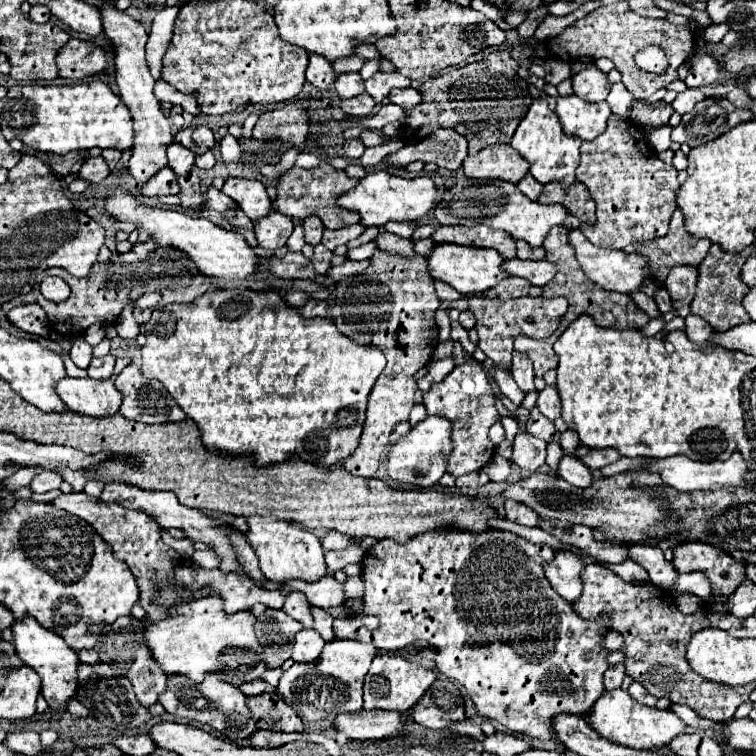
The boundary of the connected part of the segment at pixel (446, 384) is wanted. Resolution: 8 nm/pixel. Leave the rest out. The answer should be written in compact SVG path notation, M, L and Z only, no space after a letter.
M466 360L464 364L456 366L442 382L434 382L424 394L424 406L428 414L448 418L454 424L454 450L448 460L450 474L470 474L474 470L480 470L492 458L494 444L488 440L488 428L500 420L500 414L494 406L494 394L480 362Z

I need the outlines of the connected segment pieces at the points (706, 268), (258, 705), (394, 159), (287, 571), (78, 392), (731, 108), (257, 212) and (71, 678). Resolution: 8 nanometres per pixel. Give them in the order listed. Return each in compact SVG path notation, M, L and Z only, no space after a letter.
M712 244L708 256L698 266L698 288L696 288L696 296L690 304L690 312L696 316L702 316L712 328L716 328L716 332L732 330L734 326L738 326L742 322L750 322L750 316L746 314L746 310L742 306L742 298L746 296L746 290L750 290L750 288L740 278L740 270L750 254L754 254L754 244L750 244L746 250L734 252L734 254L726 254L718 244Z
M274 692L250 696L248 708L252 712L252 718L256 720L258 730L282 730L282 732L304 730L302 720L292 710L292 706L286 706L286 702L282 702L282 698L278 698L278 694Z
M436 130L432 136L420 140L418 144L406 144L398 152L390 152L384 156L386 166L404 168L410 162L434 162L438 168L458 170L468 156L466 152L466 138L454 130Z
M256 516L254 520L248 520L248 530L244 532L244 536L250 542L250 546L254 546L260 558L260 570L266 574L268 580L282 582L290 578L300 578L306 582L316 582L326 574L322 542L316 534L312 534L300 524L294 526L292 522Z
M62 378L56 382L58 396L66 402L72 412L88 416L110 416L116 414L122 402L120 390L112 380L92 380L92 378Z
M706 98L694 106L692 112L682 116L682 122L672 130L672 142L696 148L750 118L754 118L750 110L738 108L726 98Z
M226 178L222 192L230 196L250 220L258 220L266 216L272 208L272 200L266 194L266 186L260 180L248 178Z
M30 614L24 616L22 620L14 620L12 634L14 634L16 654L42 680L42 694L48 700L48 706L54 708L54 710L64 710L68 698L76 694L78 654L74 650L70 650L70 646L66 646L66 642L58 634L54 634L54 632L46 630L44 626L40 626L38 620L34 616L30 616Z

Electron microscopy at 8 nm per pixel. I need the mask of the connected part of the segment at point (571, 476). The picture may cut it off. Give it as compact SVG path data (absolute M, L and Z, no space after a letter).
M562 456L556 468L556 476L562 476L566 482L570 482L572 486L578 488L586 488L592 480L590 470L586 466L582 466L582 462L574 456Z

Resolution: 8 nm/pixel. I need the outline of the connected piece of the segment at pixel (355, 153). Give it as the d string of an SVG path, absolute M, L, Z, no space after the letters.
M354 138L354 140L344 140L344 154L350 158L350 160L358 160L364 152L364 144L360 138Z

